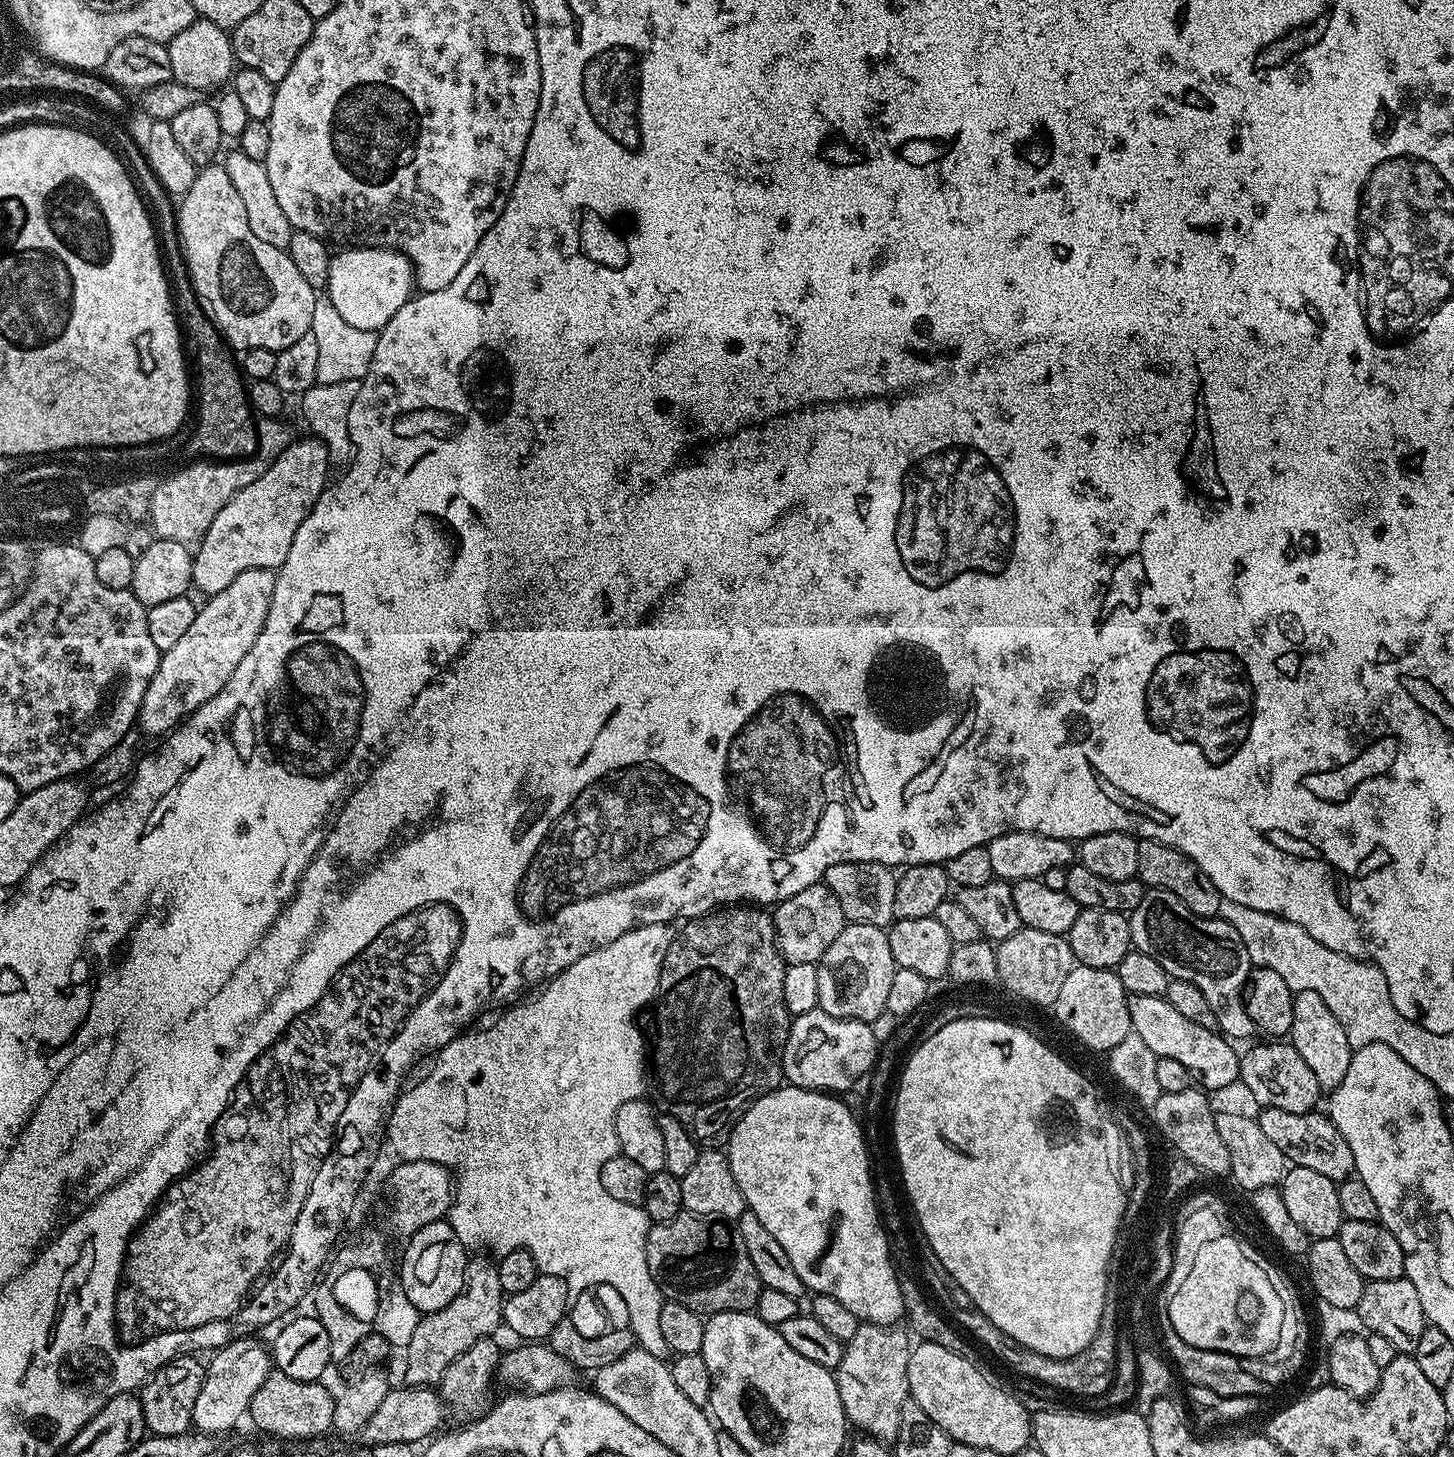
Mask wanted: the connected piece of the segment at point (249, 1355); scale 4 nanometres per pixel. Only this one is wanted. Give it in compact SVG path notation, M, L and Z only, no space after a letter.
M256 1338L231 1340L213 1356L216 1357L207 1361L204 1370L202 1390L198 1390L198 1402L194 1402L192 1428L200 1434L228 1432L240 1419L245 1419L254 1394L258 1394L258 1386L266 1382L268 1373L274 1368L269 1349L263 1348Z

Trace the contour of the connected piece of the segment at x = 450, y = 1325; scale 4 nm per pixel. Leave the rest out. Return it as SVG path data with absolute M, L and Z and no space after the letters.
M468 1257L464 1289L442 1310L421 1315L414 1329L414 1336L406 1347L408 1365L404 1368L404 1376L412 1386L439 1385L442 1374L458 1354L470 1350L474 1342L487 1340L492 1331L501 1327L504 1319L504 1301L506 1294L502 1290L502 1282L498 1282L498 1270L493 1270L487 1261Z

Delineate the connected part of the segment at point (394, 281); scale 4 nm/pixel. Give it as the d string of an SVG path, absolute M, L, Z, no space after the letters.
M348 246L343 250L332 256L326 299L350 326L379 333L414 295L412 263L395 248Z

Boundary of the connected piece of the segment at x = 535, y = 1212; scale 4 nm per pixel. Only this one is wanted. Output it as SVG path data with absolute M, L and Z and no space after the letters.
M664 923L643 924L642 927L627 931L622 937L616 938L614 942L591 951L590 954L578 958L578 962L566 966L566 970L553 976L539 989L541 992L533 1000L512 1006L517 1006L517 1008L509 1007L507 1009L509 1012L505 1016L498 1017L489 1028L484 1028L481 1032L469 1031L467 1034L457 1036L446 1047L440 1049L435 1057L436 1065L412 1089L409 1087L407 1090L401 1091L400 1095L396 1097L396 1103L388 1113L386 1121L386 1140L388 1132L388 1140L392 1143L393 1150L400 1155L401 1161L444 1160L444 1163L450 1163L461 1171L460 1194L453 1209L451 1225L454 1234L458 1234L461 1242L473 1245L491 1245L491 1248L499 1249L500 1252L506 1250L513 1252L519 1248L526 1250L534 1258L537 1269L543 1275L562 1278L566 1282L569 1293L572 1294L583 1288L593 1288L600 1283L613 1285L614 1292L620 1295L624 1303L635 1343L663 1361L669 1359L670 1353L666 1346L666 1338L662 1338L662 1330L658 1330L658 1314L666 1303L666 1298L660 1292L660 1287L654 1282L646 1262L649 1218L641 1205L618 1202L618 1198L610 1198L610 1194L606 1194L606 1190L602 1190L600 1175L602 1166L606 1166L606 1162L610 1162L610 1158L620 1155L618 1134L614 1130L614 1118L618 1114L619 1108L626 1102L641 1099L644 1095L640 1090L640 1036L638 1036L634 1024L629 1023L629 1017L634 1014L636 1006L640 1006L652 994L652 988L658 986L666 954L669 952L675 933L673 925Z

